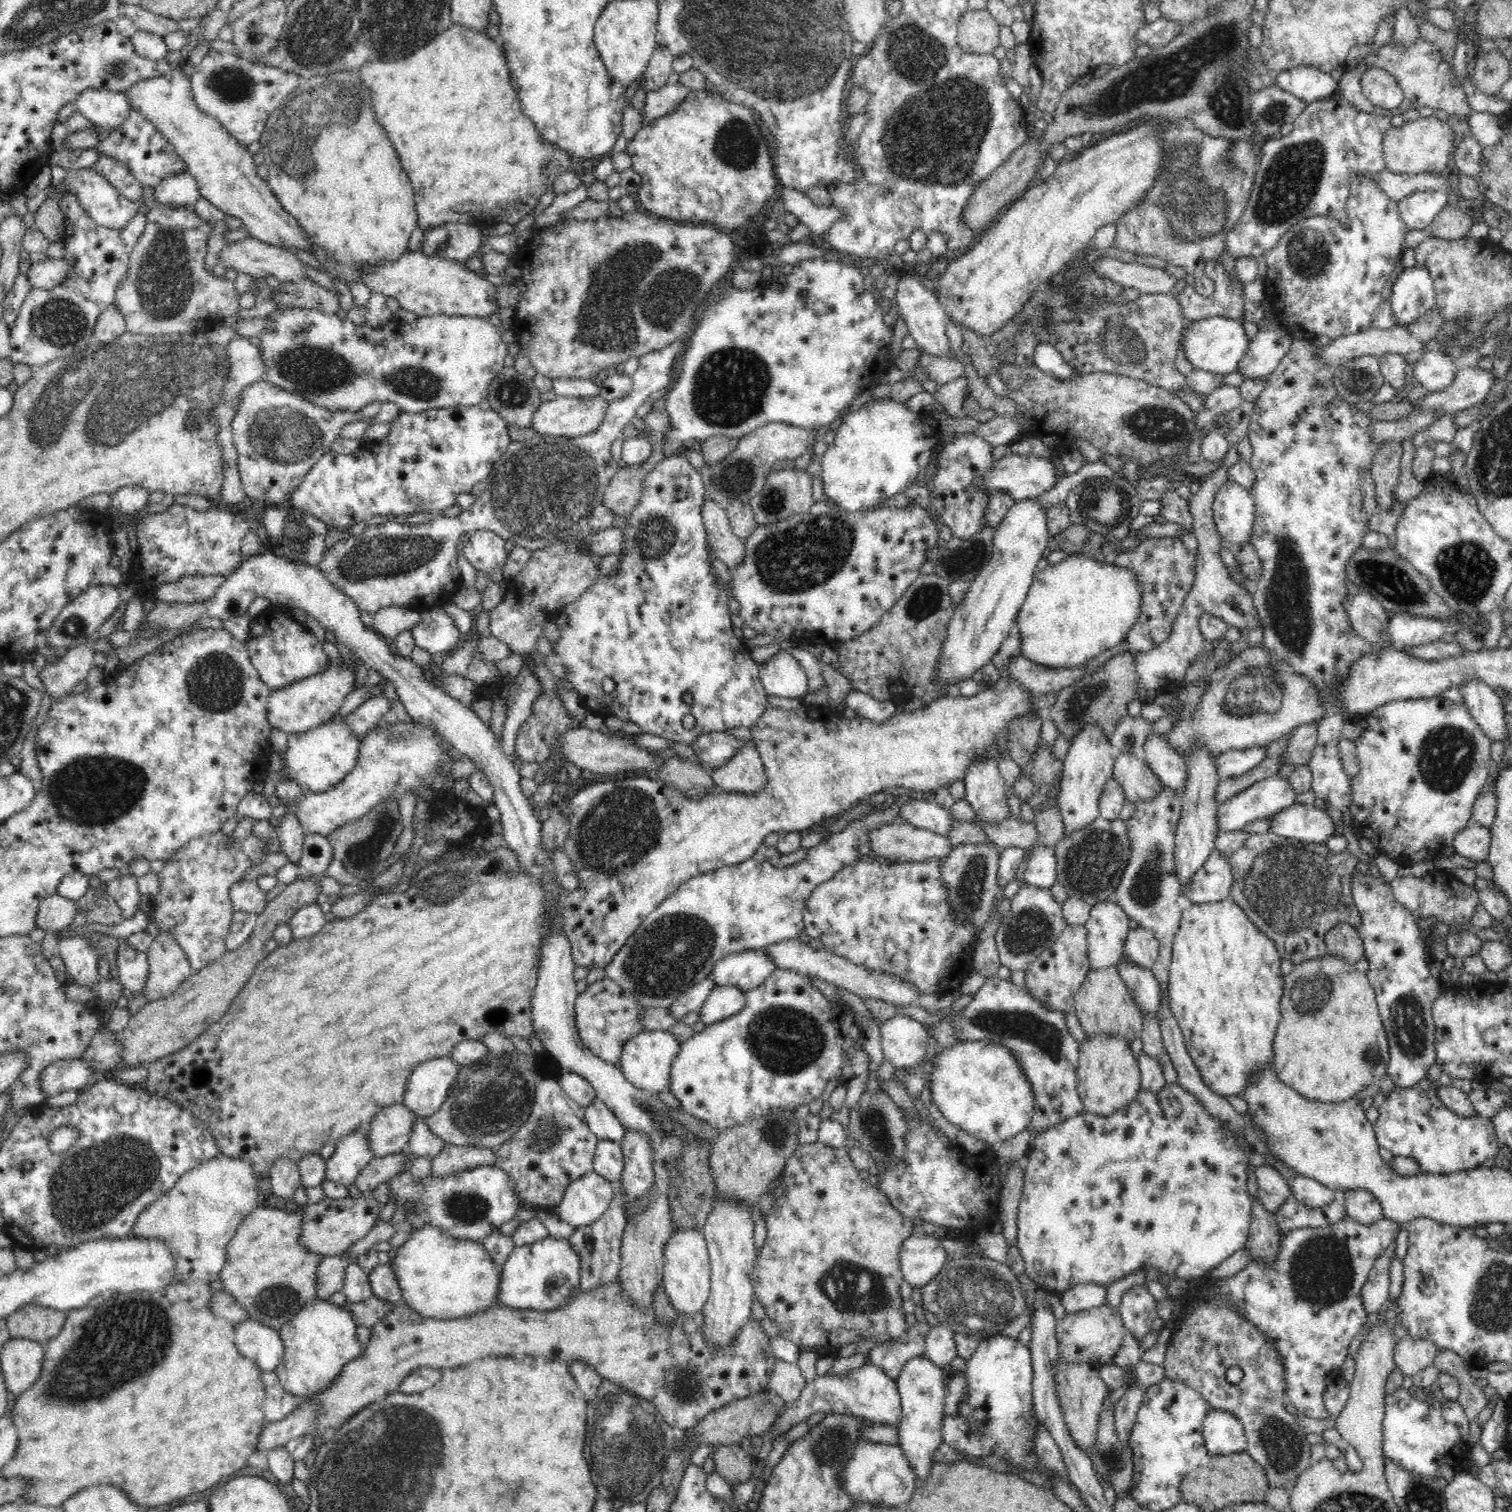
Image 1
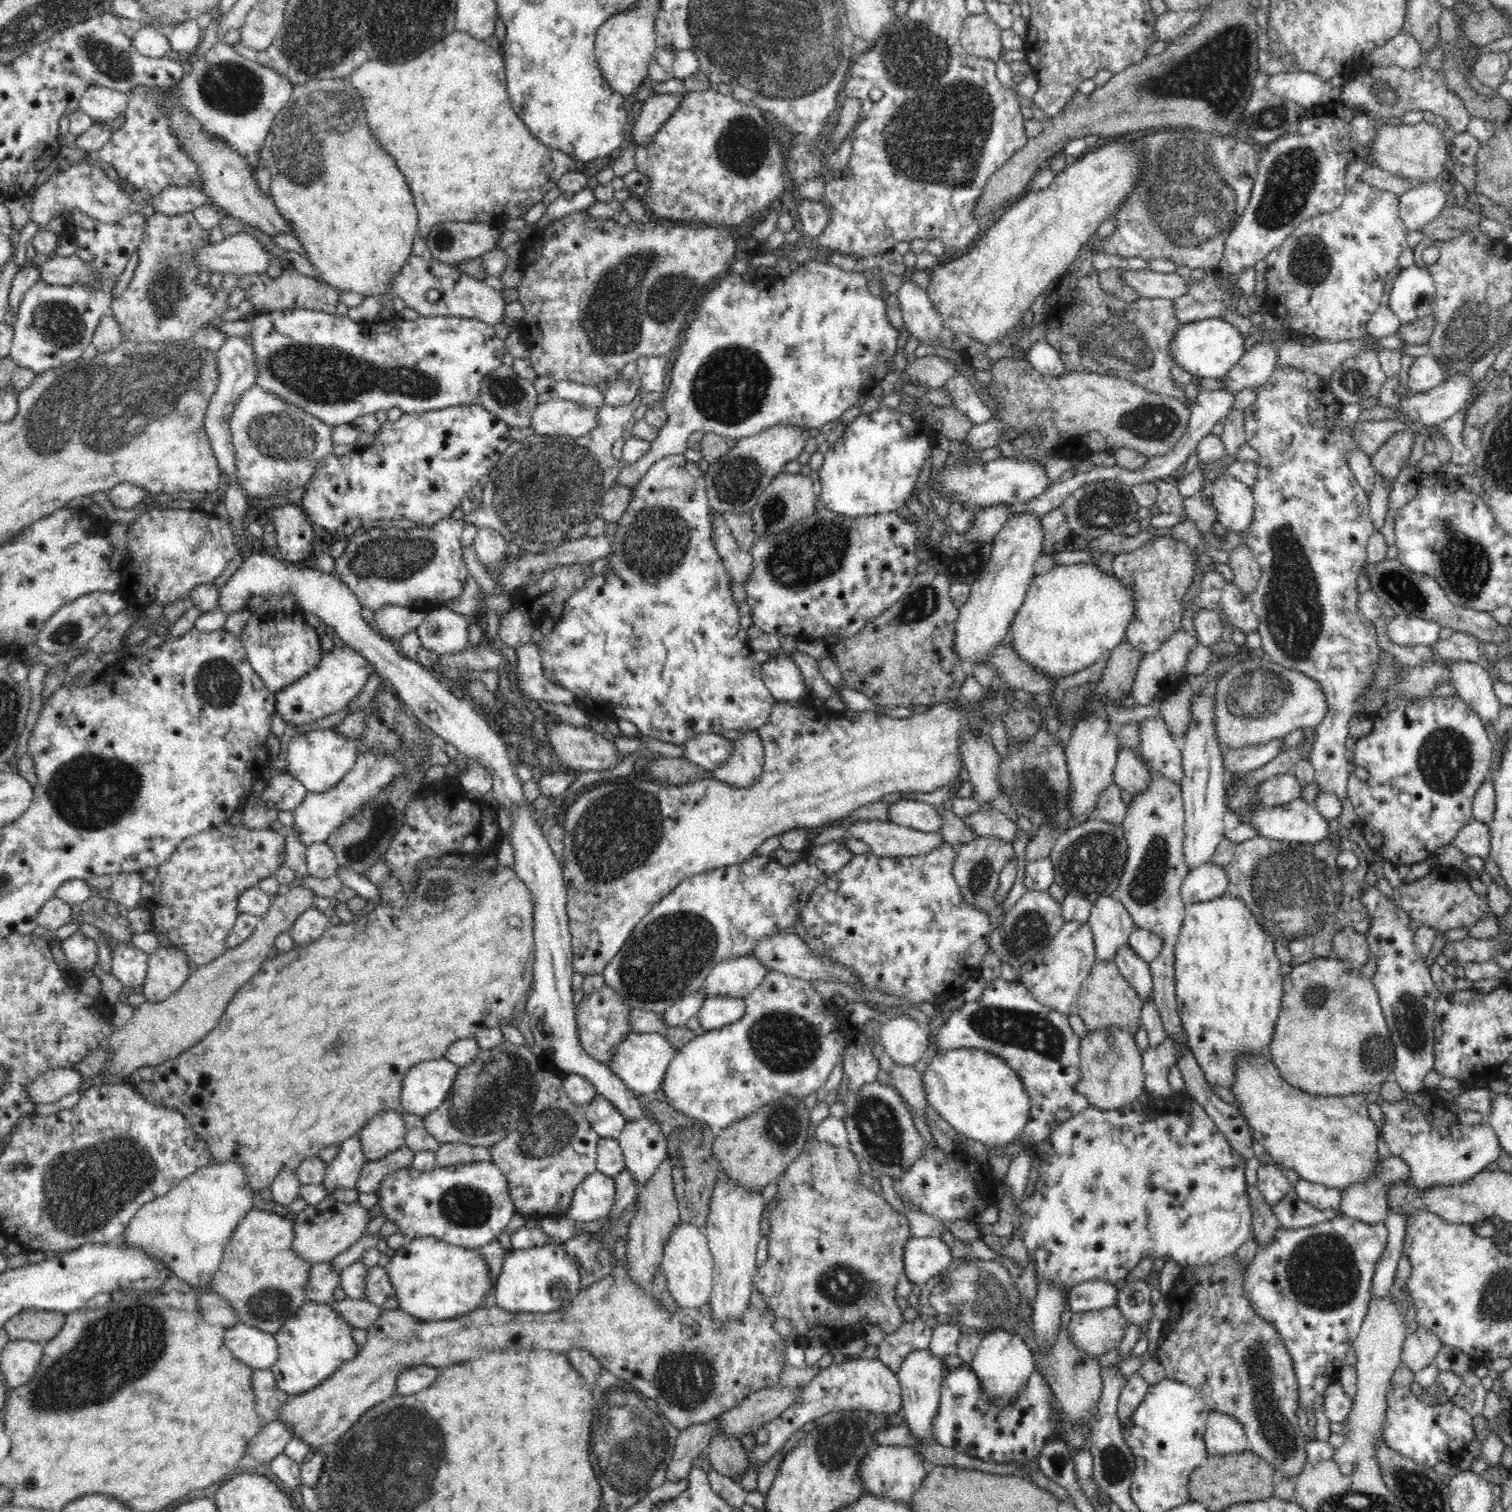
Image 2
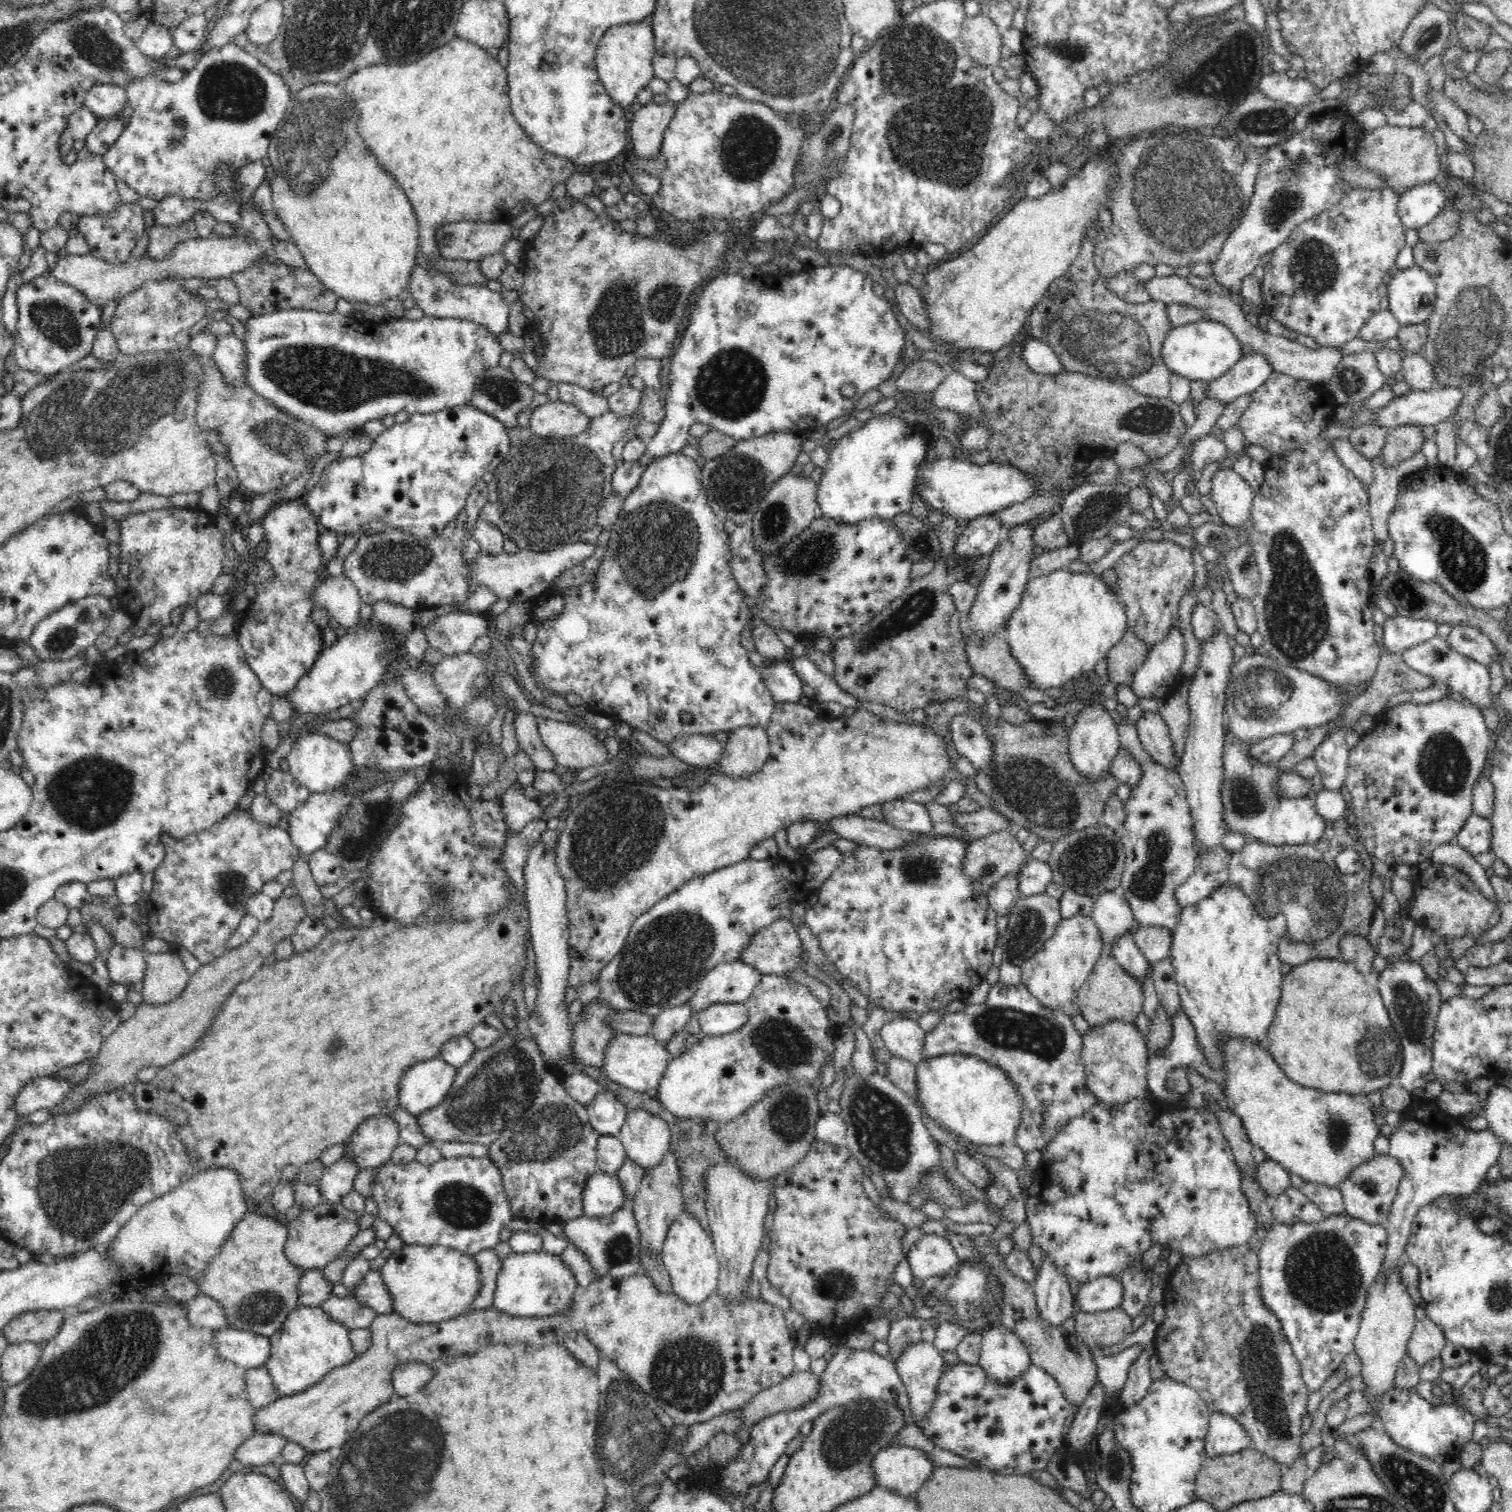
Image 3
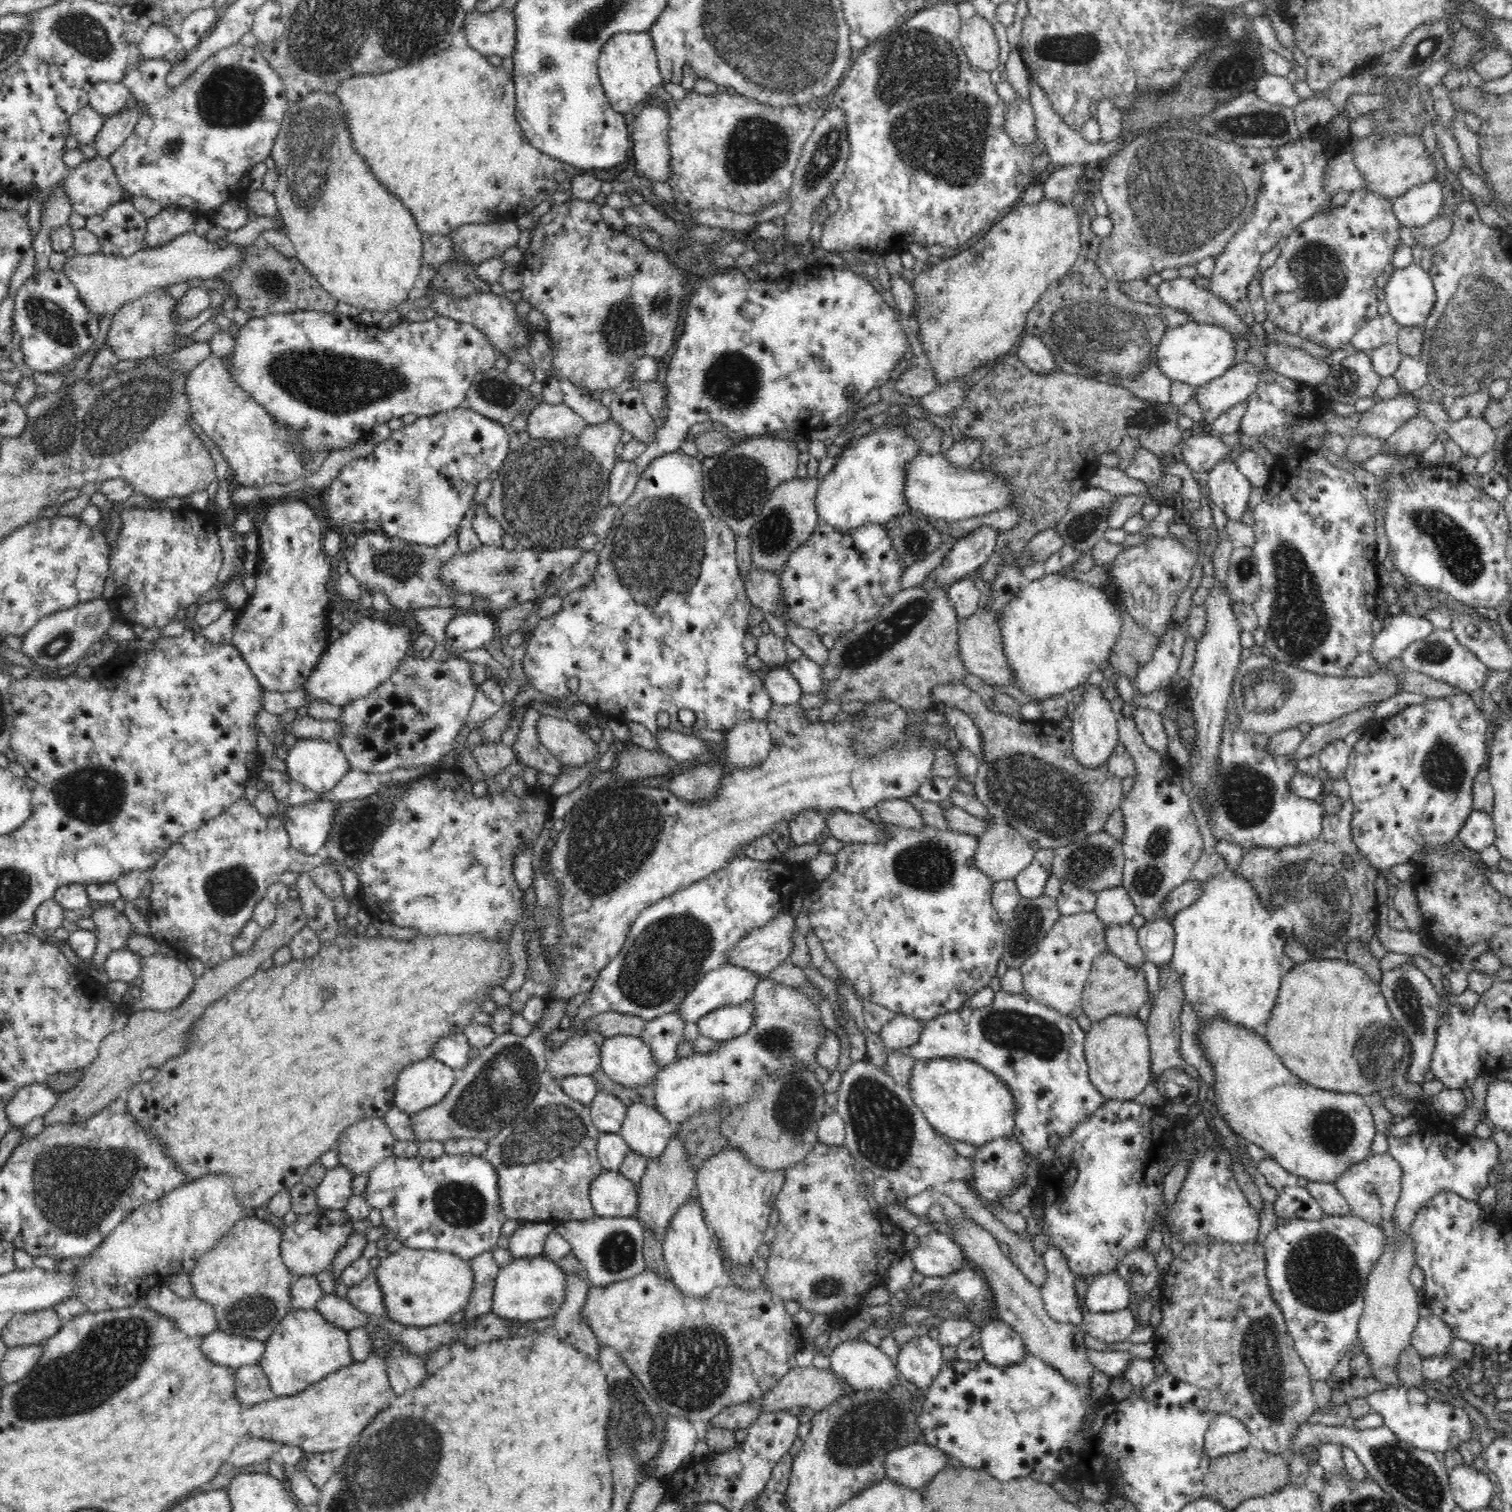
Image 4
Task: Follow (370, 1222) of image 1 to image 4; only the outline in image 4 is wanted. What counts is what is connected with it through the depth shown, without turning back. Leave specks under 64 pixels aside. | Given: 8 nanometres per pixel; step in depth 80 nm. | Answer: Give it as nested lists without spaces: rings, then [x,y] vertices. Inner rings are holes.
[[[320,1205],[310,1214],[298,1215],[297,1220],[283,1231],[280,1242],[280,1256],[288,1271],[299,1277],[317,1275],[326,1270],[340,1248],[346,1244],[346,1240],[354,1233],[353,1221],[345,1210],[321,1208]]]

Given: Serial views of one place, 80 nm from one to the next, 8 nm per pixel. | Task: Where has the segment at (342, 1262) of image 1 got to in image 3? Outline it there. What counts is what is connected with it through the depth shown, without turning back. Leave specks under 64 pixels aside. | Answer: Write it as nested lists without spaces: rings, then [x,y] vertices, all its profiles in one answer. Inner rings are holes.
[[[320,1269],[306,1270],[300,1278],[298,1304],[321,1306],[333,1292],[326,1273]]]

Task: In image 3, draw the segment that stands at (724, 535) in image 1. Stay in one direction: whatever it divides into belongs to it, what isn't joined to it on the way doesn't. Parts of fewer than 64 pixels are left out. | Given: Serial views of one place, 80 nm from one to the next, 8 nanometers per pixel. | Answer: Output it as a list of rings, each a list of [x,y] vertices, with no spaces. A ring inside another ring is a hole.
[[[732,552],[730,568],[741,590],[751,597],[756,598],[767,583],[764,569],[758,559],[740,559],[740,556]]]

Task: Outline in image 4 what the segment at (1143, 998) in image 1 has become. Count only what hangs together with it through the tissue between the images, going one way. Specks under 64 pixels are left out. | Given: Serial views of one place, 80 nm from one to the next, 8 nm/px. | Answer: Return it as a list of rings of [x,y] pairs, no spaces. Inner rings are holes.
[[[1128,924],[1106,928],[1108,952],[1123,960],[1128,966],[1142,968],[1145,955],[1139,946],[1137,931]]]

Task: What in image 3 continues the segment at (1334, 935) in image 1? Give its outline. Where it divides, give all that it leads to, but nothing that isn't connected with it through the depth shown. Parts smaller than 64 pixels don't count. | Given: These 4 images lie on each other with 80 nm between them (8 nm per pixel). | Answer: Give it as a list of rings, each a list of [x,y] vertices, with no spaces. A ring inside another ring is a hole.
[[[1348,934],[1340,937],[1341,958],[1354,963],[1364,975],[1372,972],[1372,961],[1377,956],[1375,949],[1365,936]]]

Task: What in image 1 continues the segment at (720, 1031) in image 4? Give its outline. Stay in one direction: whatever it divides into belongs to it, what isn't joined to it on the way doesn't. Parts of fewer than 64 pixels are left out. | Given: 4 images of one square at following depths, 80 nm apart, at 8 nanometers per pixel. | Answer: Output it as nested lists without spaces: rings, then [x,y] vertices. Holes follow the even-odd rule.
[[[715,985],[699,1010],[706,1025],[739,1013],[745,1007],[745,993],[736,986]]]

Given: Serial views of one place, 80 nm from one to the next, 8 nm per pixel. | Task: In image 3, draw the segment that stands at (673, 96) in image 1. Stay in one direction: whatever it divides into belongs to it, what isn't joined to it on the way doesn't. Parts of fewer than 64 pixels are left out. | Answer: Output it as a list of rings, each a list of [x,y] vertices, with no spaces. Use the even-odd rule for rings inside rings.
[[[664,98],[651,100],[634,113],[631,123],[633,152],[637,157],[657,157],[663,134],[675,113],[675,104]]]

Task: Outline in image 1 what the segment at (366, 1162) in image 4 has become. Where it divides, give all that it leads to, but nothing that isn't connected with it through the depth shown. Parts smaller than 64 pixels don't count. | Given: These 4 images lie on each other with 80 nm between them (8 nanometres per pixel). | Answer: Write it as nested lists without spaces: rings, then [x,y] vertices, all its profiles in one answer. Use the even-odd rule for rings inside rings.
[[[404,1103],[391,1104],[376,1113],[368,1127],[368,1146],[375,1157],[406,1150],[417,1114]]]

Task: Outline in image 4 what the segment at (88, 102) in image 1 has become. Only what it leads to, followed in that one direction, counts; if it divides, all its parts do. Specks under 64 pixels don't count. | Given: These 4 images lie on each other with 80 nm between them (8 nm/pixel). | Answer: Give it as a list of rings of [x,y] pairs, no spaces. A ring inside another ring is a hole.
[[[100,82],[89,92],[89,105],[104,117],[117,115],[125,110],[130,91],[123,82]]]

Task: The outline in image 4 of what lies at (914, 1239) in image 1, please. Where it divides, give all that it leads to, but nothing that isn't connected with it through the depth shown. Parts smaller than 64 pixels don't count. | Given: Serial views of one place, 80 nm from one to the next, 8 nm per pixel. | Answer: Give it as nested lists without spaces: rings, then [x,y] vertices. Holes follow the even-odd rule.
[[[933,1231],[926,1236],[920,1237],[918,1246],[910,1253],[915,1270],[929,1276],[944,1276],[956,1272],[966,1260],[960,1245],[944,1233]]]

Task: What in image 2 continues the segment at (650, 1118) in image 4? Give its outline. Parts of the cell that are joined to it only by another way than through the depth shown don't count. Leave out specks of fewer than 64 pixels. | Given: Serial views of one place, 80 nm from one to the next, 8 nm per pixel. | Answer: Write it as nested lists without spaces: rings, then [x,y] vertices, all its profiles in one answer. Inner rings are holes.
[[[638,1118],[625,1122],[618,1138],[622,1148],[625,1169],[632,1175],[638,1190],[642,1189],[655,1174],[658,1166],[668,1158],[668,1139],[662,1134],[662,1125]]]

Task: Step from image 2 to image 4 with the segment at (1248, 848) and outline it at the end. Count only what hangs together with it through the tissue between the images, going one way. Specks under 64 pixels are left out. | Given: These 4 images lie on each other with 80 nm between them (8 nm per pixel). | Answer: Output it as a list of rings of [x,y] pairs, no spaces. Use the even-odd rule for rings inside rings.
[[[1342,800],[1343,808],[1339,814],[1333,816],[1324,816],[1323,831],[1321,835],[1314,841],[1306,843],[1305,845],[1296,845],[1282,848],[1266,848],[1266,847],[1254,847],[1247,850],[1242,854],[1241,860],[1238,864],[1233,866],[1235,874],[1245,878],[1256,891],[1260,902],[1264,908],[1267,908],[1270,912],[1274,912],[1276,908],[1283,908],[1284,912],[1288,913],[1288,916],[1292,917],[1292,932],[1287,936],[1286,944],[1284,945],[1285,955],[1287,955],[1290,960],[1294,961],[1294,964],[1303,963],[1313,959],[1346,959],[1345,946],[1354,939],[1360,939],[1366,941],[1367,943],[1374,936],[1374,931],[1379,926],[1379,910],[1378,901],[1376,900],[1376,889],[1374,888],[1374,882],[1376,878],[1380,875],[1378,870],[1374,869],[1370,865],[1370,861],[1360,853],[1358,845],[1354,842],[1352,838],[1352,827],[1351,823],[1353,820],[1353,803],[1351,800]]]

